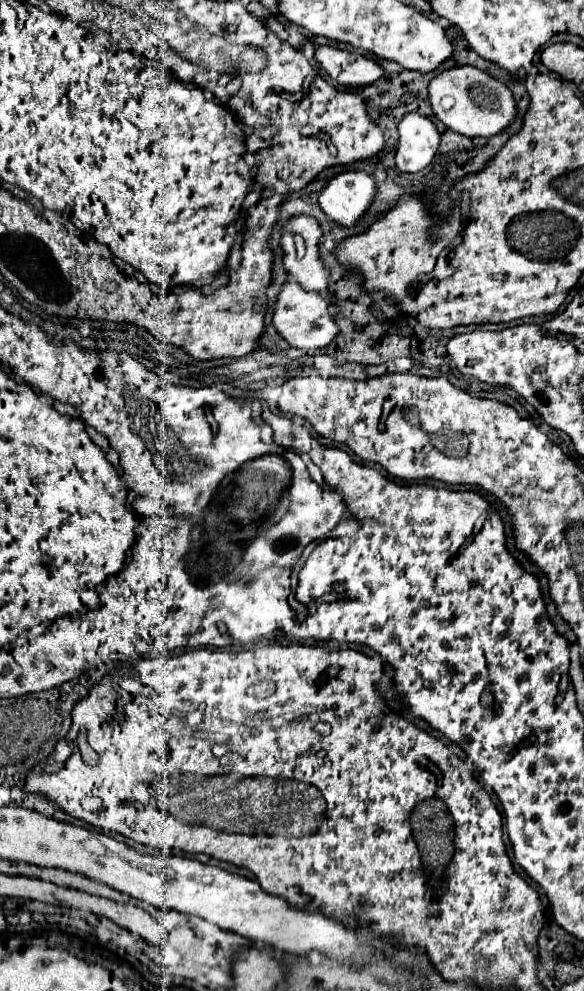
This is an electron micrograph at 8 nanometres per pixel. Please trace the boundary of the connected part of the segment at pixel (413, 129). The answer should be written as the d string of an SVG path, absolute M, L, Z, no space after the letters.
M407 114L399 122L399 148L395 156L397 168L401 172L421 172L435 158L439 142L441 134L429 118Z

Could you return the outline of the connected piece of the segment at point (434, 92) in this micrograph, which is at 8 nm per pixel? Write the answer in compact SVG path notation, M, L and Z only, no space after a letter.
M459 66L437 74L429 82L429 98L435 116L451 130L463 136L491 138L503 132L517 118L517 102L513 92L497 78L473 66Z

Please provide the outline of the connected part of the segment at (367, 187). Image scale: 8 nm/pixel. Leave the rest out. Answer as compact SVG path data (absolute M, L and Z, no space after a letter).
M343 172L321 190L321 210L339 226L353 228L369 210L377 194L377 182L365 172Z

